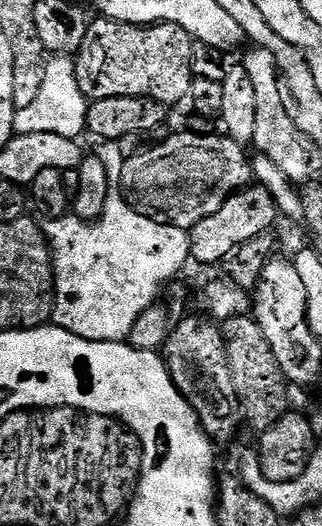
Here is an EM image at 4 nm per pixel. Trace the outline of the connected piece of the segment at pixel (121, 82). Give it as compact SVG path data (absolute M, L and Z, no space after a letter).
M98 18L93 21L88 30L88 34L84 38L84 46L79 50L76 57L74 69L76 70L76 78L80 82L80 90L86 96L87 101L99 100L100 98L128 98L129 96L151 96L156 102L167 106L173 106L187 99L190 95L190 88L194 85L196 79L194 69L192 68L192 50L196 41L194 37L189 36L187 32L180 26L175 24L121 24L115 20L107 20Z

